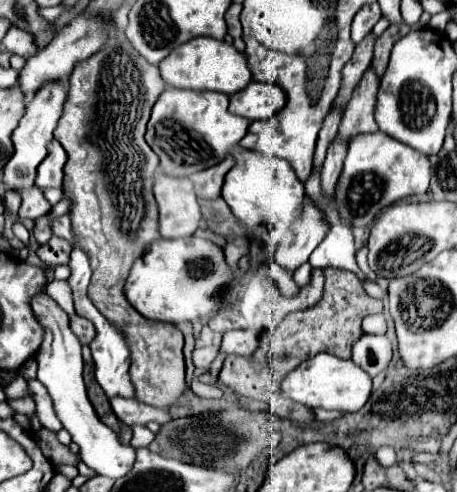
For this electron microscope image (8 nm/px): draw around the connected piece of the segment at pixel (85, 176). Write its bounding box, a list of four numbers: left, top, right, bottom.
[55,40,185,408]

